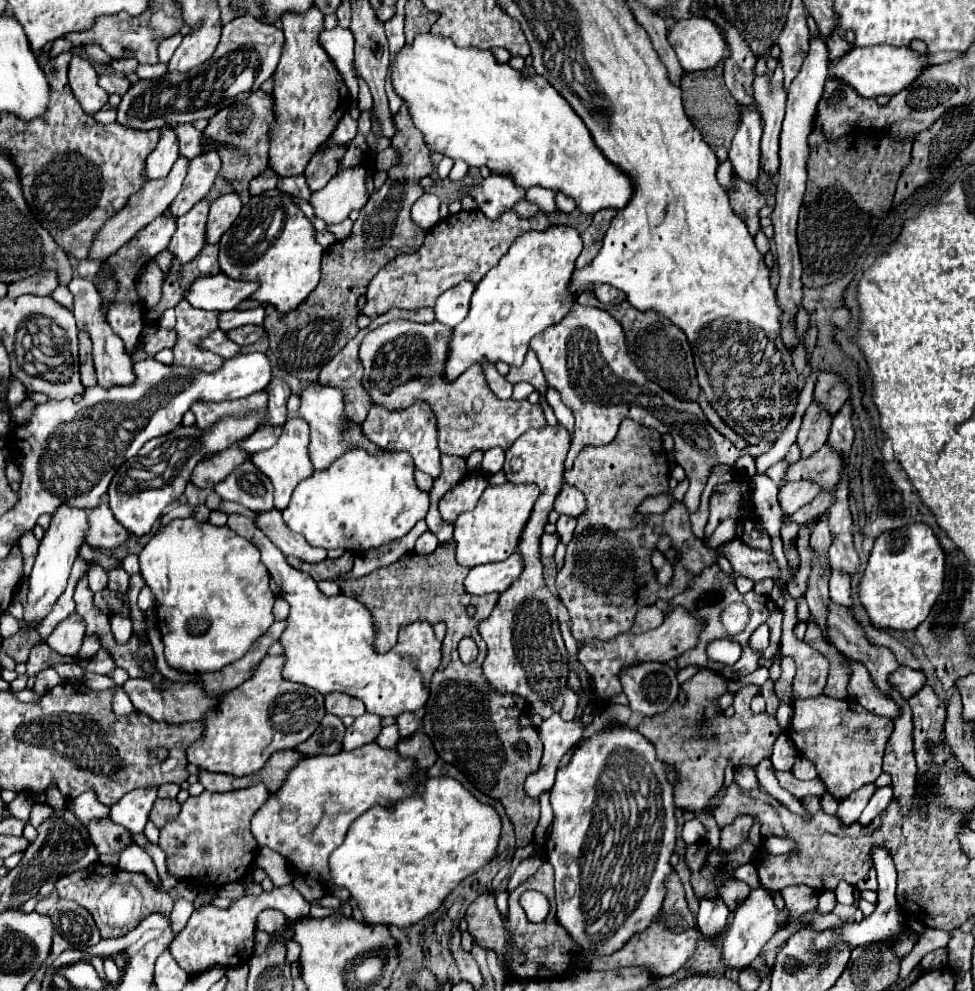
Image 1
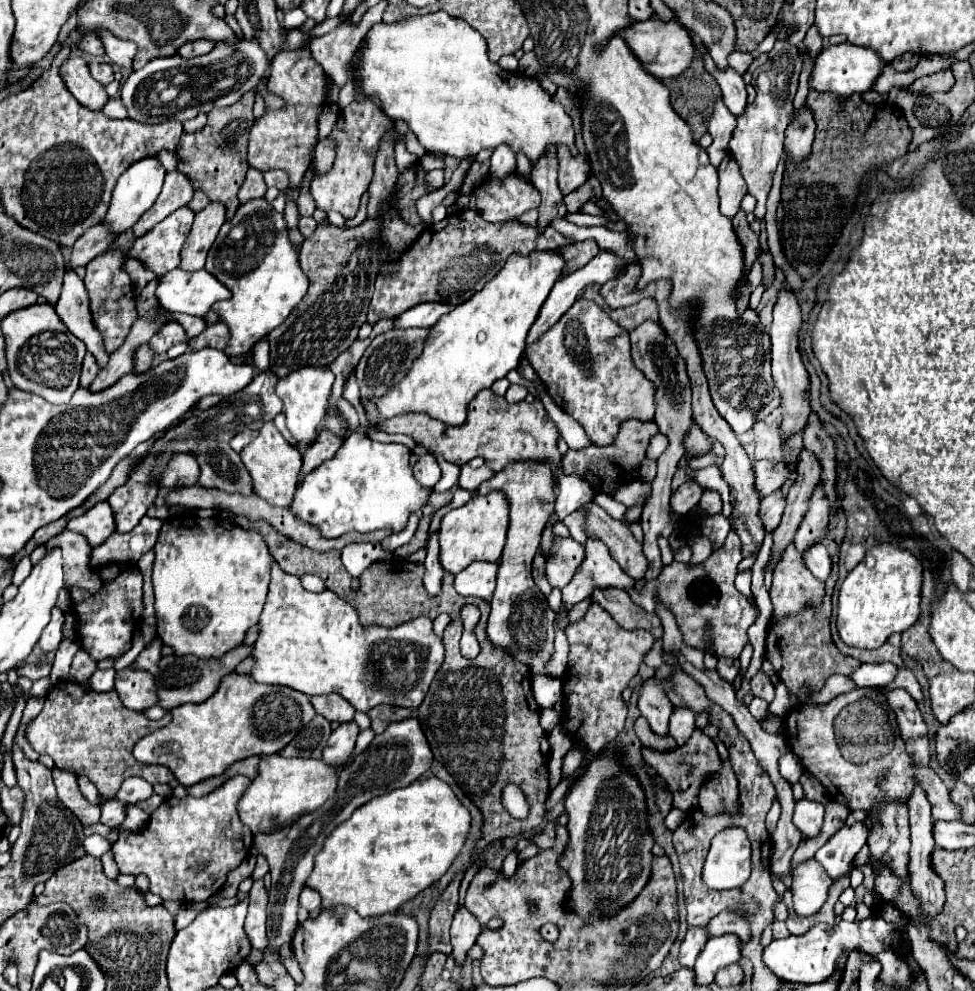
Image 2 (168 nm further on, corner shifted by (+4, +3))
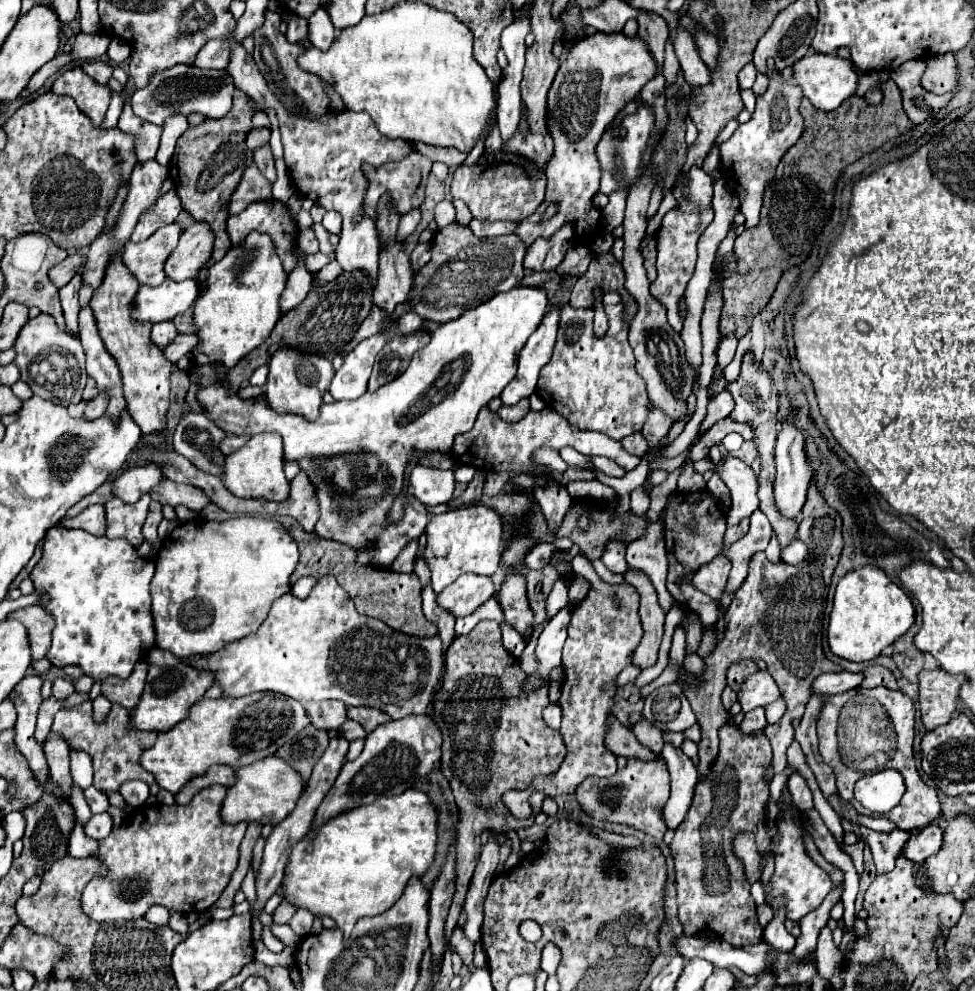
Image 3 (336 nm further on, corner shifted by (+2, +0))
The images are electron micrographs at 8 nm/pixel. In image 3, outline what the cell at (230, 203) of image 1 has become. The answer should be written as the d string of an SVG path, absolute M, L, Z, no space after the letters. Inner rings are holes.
M194 222L180 236L176 250L170 254L164 270L166 276L180 282L196 278L212 256L212 228L208 222Z

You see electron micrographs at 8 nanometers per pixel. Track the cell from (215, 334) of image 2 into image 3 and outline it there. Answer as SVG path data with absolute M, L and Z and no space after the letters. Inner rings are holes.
M178 334L178 336L172 340L172 344L166 346L164 354L166 354L166 358L174 364L174 362L178 362L182 356L190 354L196 344L200 344L200 338L198 338L196 334L184 334L184 336Z

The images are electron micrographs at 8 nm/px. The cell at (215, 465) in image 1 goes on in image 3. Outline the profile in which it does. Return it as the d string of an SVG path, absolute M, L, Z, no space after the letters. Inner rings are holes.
M146 464L146 466L136 466L120 472L114 478L114 494L122 498L128 504L138 502L144 494L150 494L152 488L156 488L164 478L164 470L156 464Z

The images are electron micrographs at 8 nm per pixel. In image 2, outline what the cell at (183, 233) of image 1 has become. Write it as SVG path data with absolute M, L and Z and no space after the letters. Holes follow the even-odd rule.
M188 207L176 209L170 217L160 221L150 233L138 237L128 255L144 263L144 267L154 271L158 277L166 271L176 269L182 243L192 227L192 219L194 213Z

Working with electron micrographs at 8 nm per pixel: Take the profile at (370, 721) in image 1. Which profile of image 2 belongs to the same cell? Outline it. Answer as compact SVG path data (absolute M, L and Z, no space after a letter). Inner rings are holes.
M346 723L346 725L338 725L330 739L328 739L328 745L324 747L322 751L322 761L332 765L332 767L342 767L348 763L348 759L352 757L352 751L354 751L354 743L356 743L356 737L358 737L358 727L356 723Z

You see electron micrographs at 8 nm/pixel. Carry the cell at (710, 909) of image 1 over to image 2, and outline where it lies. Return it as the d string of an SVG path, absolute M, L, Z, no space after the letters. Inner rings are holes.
M690 927L682 945L680 945L680 955L678 955L678 961L680 961L680 967L688 967L692 969L694 967L694 961L698 957L698 951L702 951L702 947L706 945L708 941L708 935L706 935L706 927Z

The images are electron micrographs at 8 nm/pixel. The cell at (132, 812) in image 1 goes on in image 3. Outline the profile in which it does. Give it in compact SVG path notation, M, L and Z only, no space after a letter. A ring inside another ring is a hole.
M108 812L104 814L94 814L90 818L90 822L86 824L86 834L90 838L96 838L96 840L102 840L106 838L108 834L112 832L112 816Z

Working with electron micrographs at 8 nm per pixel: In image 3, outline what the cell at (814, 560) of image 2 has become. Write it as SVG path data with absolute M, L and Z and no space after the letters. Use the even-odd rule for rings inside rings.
M796 540L788 548L782 550L782 560L788 564L800 564L806 558L808 558L808 546L802 540Z

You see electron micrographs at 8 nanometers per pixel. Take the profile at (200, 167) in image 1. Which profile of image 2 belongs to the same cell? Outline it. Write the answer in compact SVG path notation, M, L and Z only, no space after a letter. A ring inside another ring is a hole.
M170 171L164 179L162 193L156 199L154 207L150 207L150 211L146 211L146 215L142 215L142 219L138 219L138 223L132 227L134 237L148 233L156 223L166 219L178 207L188 205L192 195L194 195L194 189L190 187L190 179L186 179L186 175L182 175L180 171Z

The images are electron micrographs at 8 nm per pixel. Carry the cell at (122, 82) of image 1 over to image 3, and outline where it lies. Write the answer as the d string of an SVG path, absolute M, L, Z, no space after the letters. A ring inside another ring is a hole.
M86 62L84 66L84 72L90 76L90 78L94 78L98 84L108 84L108 80L112 78L112 66L110 64L106 64L106 62Z

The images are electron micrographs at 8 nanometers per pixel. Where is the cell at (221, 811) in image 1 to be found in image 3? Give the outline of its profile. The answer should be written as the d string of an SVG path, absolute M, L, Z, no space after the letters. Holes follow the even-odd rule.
M210 786L210 788L204 788L200 790L190 804L186 806L164 806L164 804L156 804L156 806L142 806L138 808L128 820L124 820L124 824L120 828L114 828L110 832L108 838L104 838L100 842L100 850L96 852L96 858L100 858L106 866L108 866L108 874L104 878L94 878L86 888L84 888L84 894L82 894L82 902L84 902L84 914L96 922L114 922L114 920L134 920L134 918L142 918L146 914L146 910L152 906L152 904L162 904L166 906L168 910L174 908L178 912L206 912L208 908L212 908L218 900L218 896L222 894L222 890L226 888L226 884L230 882L230 876L238 864L238 846L240 846L240 840L244 838L244 832L246 832L246 824L240 822L240 824L228 824L228 822L222 822L220 820L220 790L222 786Z

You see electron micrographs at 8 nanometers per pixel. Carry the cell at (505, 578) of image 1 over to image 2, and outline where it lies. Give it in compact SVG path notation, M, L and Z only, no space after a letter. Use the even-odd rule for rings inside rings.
M470 563L454 577L454 589L462 597L480 597L484 601L490 601L490 595L496 587L496 571L496 563Z

